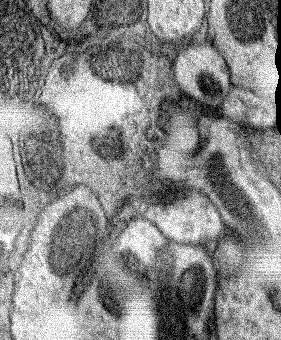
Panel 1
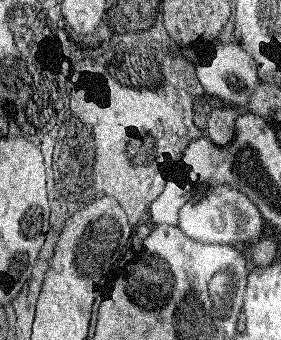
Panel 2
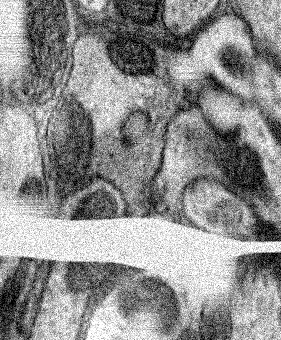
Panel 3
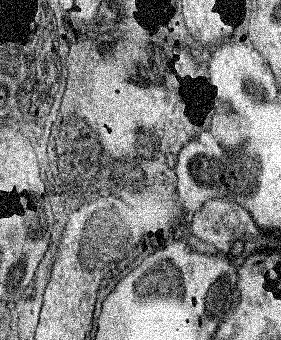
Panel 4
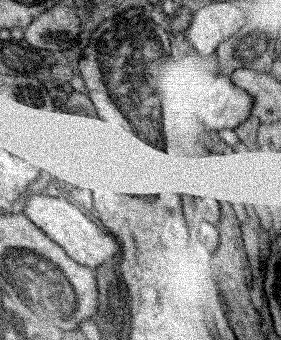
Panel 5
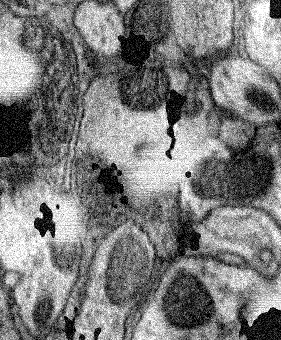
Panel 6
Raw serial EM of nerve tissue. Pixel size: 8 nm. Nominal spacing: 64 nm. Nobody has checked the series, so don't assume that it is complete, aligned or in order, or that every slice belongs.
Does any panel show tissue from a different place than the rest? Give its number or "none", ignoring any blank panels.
5

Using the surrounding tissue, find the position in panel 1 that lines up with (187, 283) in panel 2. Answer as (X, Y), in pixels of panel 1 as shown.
(159, 284)

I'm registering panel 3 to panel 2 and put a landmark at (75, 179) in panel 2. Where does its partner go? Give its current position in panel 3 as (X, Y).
(70, 159)

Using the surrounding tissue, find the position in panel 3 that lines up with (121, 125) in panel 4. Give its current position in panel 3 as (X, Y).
(112, 111)

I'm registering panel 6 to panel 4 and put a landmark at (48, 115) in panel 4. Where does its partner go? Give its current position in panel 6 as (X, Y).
(67, 154)

